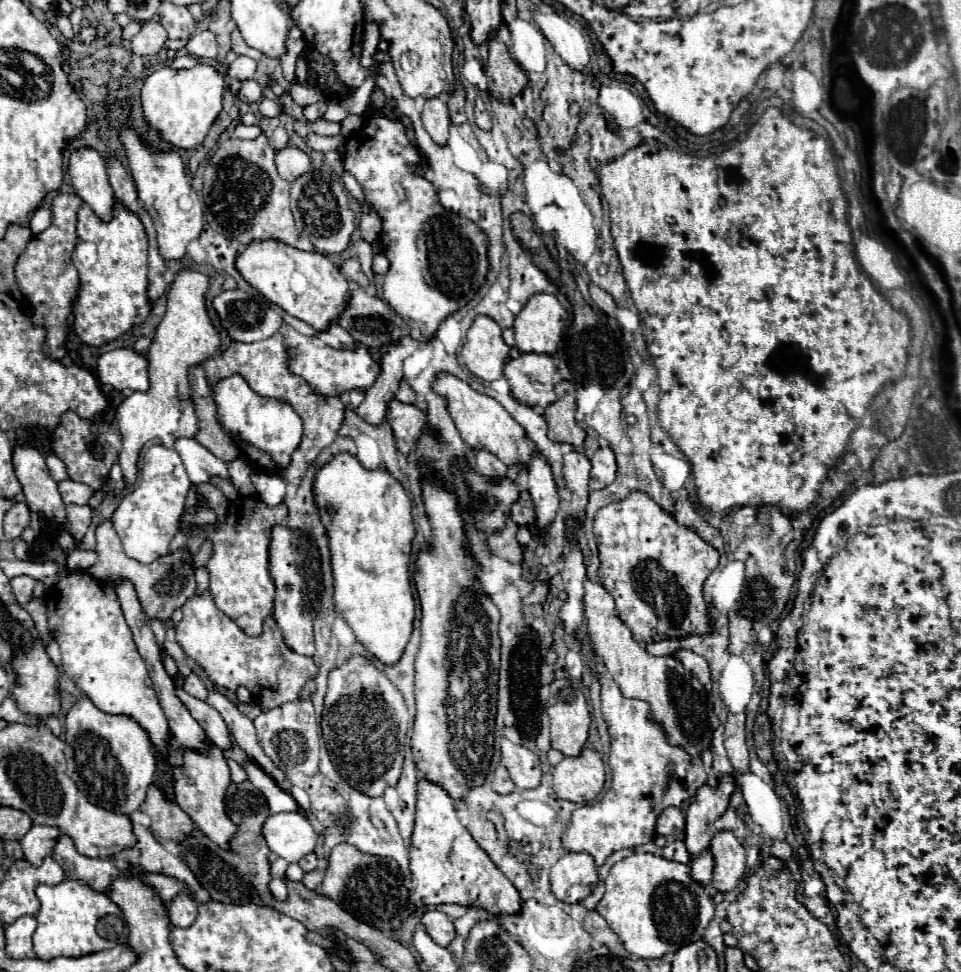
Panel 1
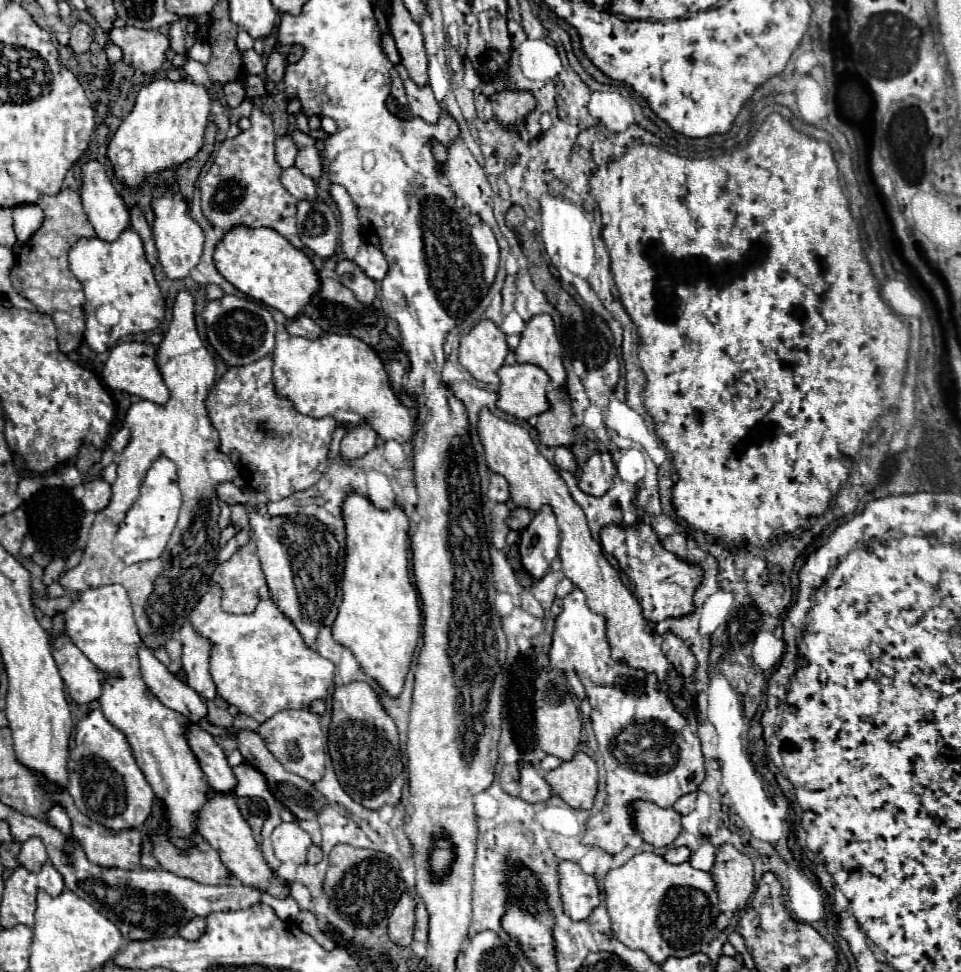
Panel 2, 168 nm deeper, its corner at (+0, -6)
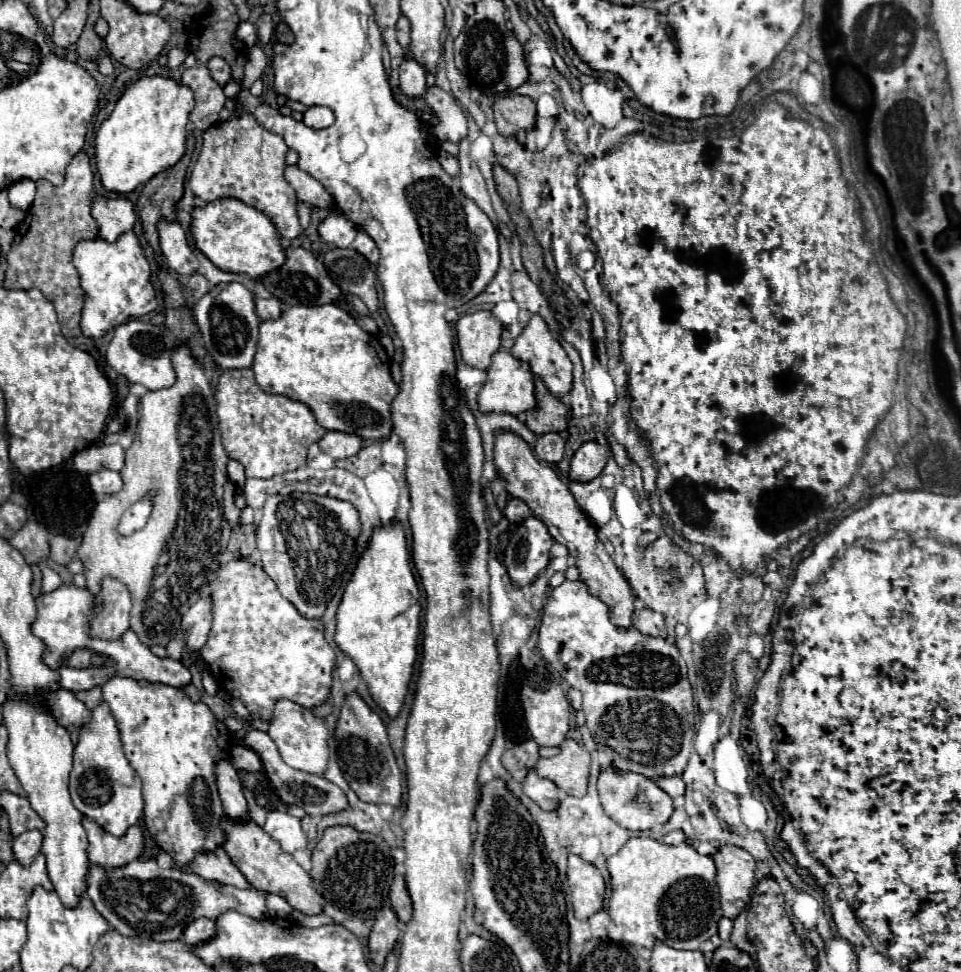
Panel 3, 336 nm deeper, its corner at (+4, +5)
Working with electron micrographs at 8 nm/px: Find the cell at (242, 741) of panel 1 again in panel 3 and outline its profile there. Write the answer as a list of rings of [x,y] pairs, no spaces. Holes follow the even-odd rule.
[[[249,730],[247,736],[245,736],[245,744],[249,748],[253,748],[263,766],[265,766],[265,772],[269,776],[269,780],[273,782],[273,786],[277,788],[277,794],[281,796],[281,800],[285,804],[299,804],[309,816],[327,816],[327,814],[337,814],[341,810],[349,810],[349,802],[345,798],[345,792],[335,786],[333,782],[329,782],[327,778],[323,776],[317,776],[317,774],[309,774],[309,772],[301,772],[301,770],[295,770],[291,766],[287,766],[275,746],[275,742],[269,738],[267,732],[261,732],[261,730]]]

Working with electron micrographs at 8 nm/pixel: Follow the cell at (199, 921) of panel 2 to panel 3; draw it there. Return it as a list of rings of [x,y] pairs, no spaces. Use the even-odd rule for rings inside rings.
[[[197,918],[183,932],[183,940],[191,946],[199,946],[199,944],[211,940],[213,936],[215,936],[215,922],[209,918]]]

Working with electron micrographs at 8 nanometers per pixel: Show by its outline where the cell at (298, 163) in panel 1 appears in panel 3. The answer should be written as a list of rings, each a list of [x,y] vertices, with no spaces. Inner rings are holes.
[[[287,166],[285,178],[291,184],[291,188],[295,190],[299,202],[309,204],[313,208],[325,208],[325,210],[333,208],[333,196],[321,186],[321,182],[317,182],[307,172],[299,170],[297,166]]]

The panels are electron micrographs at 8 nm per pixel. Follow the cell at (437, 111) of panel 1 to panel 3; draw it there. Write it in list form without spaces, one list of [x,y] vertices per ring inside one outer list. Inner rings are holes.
[[[411,58],[401,62],[401,66],[399,66],[399,80],[401,80],[399,88],[407,96],[411,96],[411,98],[421,96],[425,92],[425,88],[427,88],[427,80],[425,80],[423,66],[419,62],[411,60]]]

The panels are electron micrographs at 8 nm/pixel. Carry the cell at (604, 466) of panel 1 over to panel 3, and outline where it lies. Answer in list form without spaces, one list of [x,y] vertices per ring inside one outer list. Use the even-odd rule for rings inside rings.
[[[585,442],[575,450],[569,478],[575,482],[591,482],[601,474],[607,462],[607,450],[597,442]]]

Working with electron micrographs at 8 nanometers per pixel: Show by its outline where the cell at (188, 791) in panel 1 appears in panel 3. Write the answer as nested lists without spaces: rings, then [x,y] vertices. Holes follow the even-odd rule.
[[[229,818],[221,826],[227,834],[227,840],[223,844],[225,852],[257,890],[285,898],[295,910],[299,910],[303,914],[321,914],[323,912],[323,898],[315,892],[311,876],[301,868],[301,864],[291,854],[285,854],[281,850],[281,846],[277,842],[273,842],[273,838],[269,838],[269,834],[263,832],[261,826],[257,826],[255,822],[233,822]]]

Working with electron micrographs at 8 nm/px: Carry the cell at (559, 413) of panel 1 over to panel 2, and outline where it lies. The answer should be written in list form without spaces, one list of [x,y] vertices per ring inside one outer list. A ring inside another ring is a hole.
[[[549,387],[547,399],[551,407],[539,415],[537,431],[539,439],[547,447],[571,447],[575,443],[575,425],[573,425],[573,411],[571,411],[571,399],[563,387],[555,389]]]

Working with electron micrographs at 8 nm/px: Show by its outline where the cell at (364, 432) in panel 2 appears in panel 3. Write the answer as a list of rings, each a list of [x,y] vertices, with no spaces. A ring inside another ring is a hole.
[[[327,432],[319,440],[319,448],[325,454],[329,454],[333,460],[341,460],[361,450],[361,438],[355,434],[345,434],[345,432]]]

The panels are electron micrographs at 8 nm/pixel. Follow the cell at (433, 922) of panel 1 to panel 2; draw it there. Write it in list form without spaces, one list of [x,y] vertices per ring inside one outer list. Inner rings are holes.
[[[419,901],[417,909],[415,909],[415,915],[417,915],[417,923],[415,923],[415,941],[427,943],[427,935],[429,935],[429,913],[427,913],[423,901]]]

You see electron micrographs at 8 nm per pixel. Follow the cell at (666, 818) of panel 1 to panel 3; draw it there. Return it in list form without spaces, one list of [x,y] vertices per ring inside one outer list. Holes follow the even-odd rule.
[[[615,766],[601,768],[597,778],[597,790],[605,814],[627,830],[651,830],[655,826],[665,824],[673,814],[671,796],[663,792],[651,778],[645,778],[643,774],[619,772]]]

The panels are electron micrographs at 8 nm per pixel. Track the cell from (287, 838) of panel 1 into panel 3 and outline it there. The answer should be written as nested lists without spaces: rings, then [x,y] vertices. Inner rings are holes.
[[[279,810],[269,812],[263,830],[265,830],[271,838],[275,838],[275,840],[279,842],[281,850],[287,852],[287,854],[293,854],[295,850],[307,848],[307,836],[305,836],[305,832],[301,830],[299,818],[293,818],[293,816],[287,814],[287,812],[279,812]]]

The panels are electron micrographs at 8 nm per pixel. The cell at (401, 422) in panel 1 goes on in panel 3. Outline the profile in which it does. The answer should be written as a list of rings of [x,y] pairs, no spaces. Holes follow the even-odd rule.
[[[337,304],[325,306],[289,306],[281,310],[281,318],[265,320],[259,326],[257,354],[253,358],[253,372],[257,384],[269,394],[283,394],[291,400],[303,402],[327,430],[357,434],[359,438],[383,440],[389,438],[391,402],[399,386],[391,378],[389,356],[379,338],[361,330],[357,320]]]

